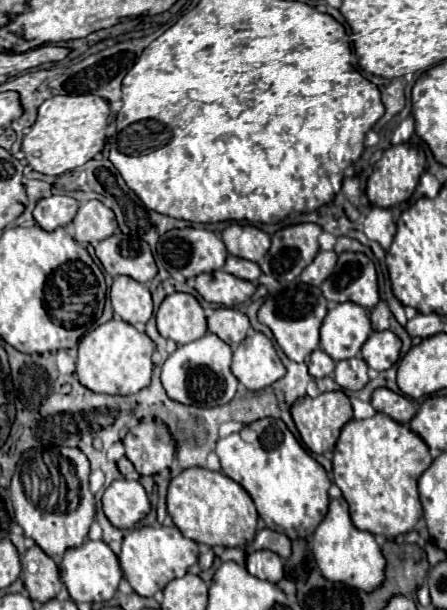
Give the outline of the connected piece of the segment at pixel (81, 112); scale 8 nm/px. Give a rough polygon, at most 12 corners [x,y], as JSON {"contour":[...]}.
{"contour":[[53,96],[23,136],[27,164],[53,176],[105,146],[109,102]]}

